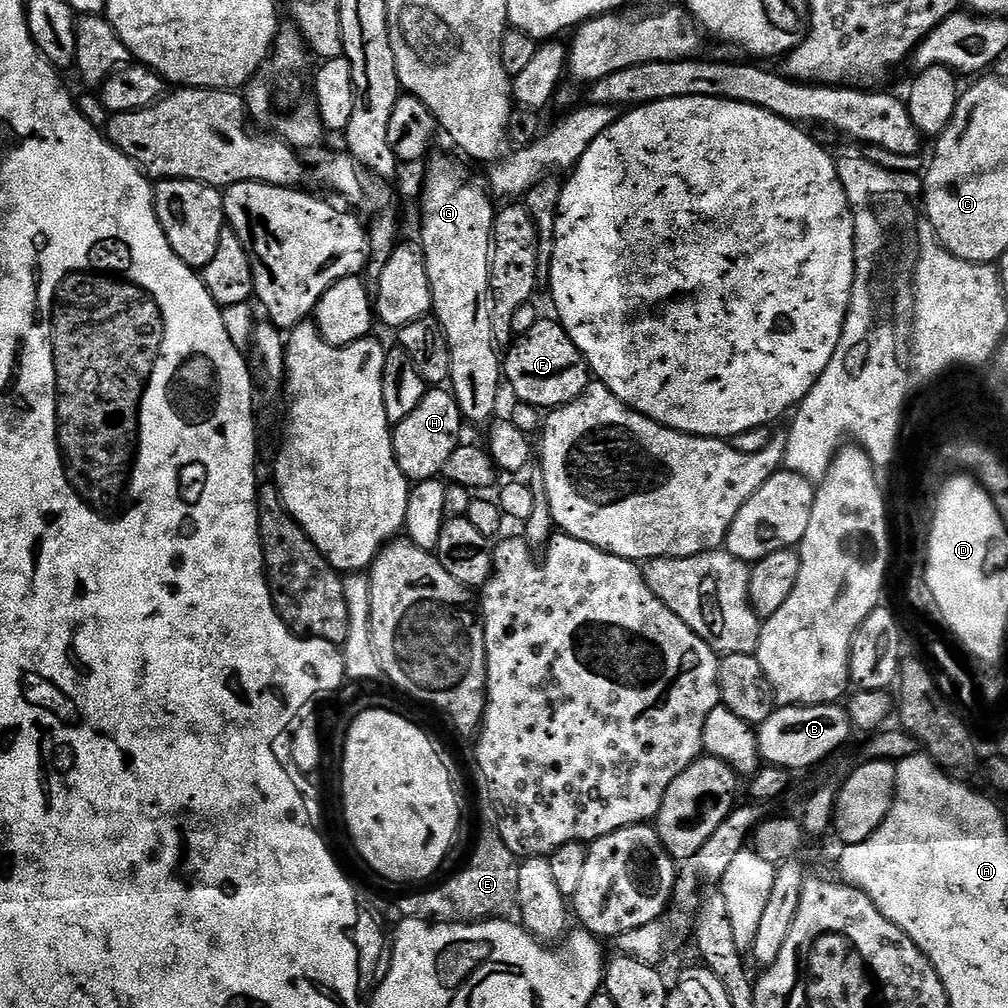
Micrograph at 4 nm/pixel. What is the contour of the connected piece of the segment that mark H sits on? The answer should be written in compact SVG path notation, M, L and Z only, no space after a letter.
M444 386L429 387L422 402L418 402L418 406L406 414L406 418L395 421L392 428L392 449L398 466L409 481L434 480L443 473L450 454L454 454L456 447L462 443L460 427L465 427L465 424L455 396Z

